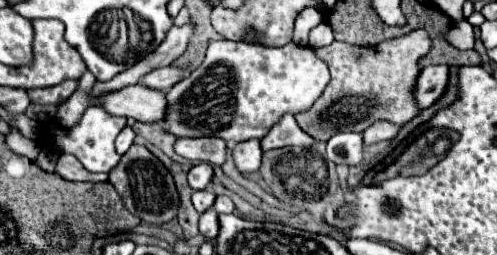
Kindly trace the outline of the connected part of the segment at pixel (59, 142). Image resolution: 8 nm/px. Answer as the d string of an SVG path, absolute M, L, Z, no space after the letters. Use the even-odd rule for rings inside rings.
M87 107L79 125L75 125L73 129L63 129L55 123L49 123L49 125L45 125L45 137L49 137L49 133L51 133L51 147L57 149L59 153L75 155L87 171L105 171L107 173L121 159L115 151L115 137L121 133L121 129L125 125L127 125L125 117L109 115L103 107Z

